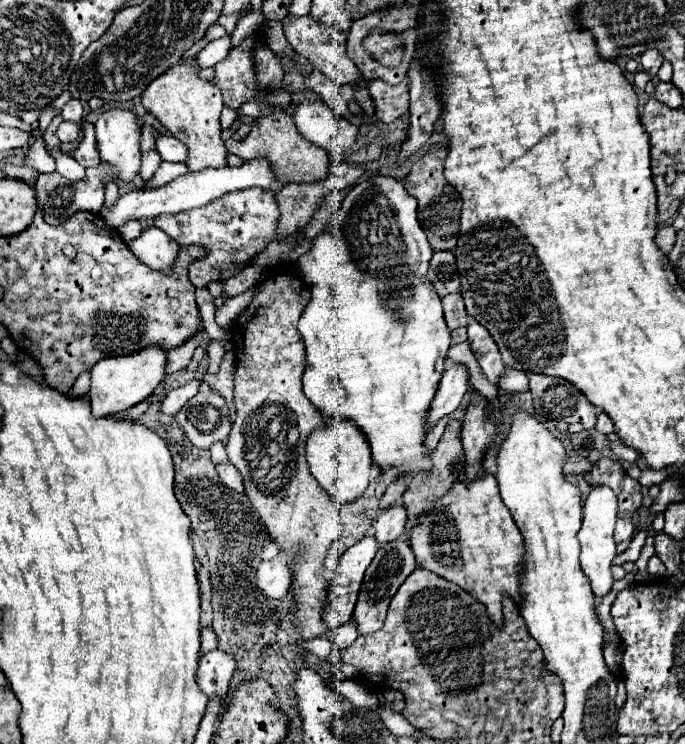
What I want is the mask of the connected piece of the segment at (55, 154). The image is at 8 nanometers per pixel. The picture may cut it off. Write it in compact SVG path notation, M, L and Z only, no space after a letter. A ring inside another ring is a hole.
M52 150L50 156L56 160L56 170L58 170L62 176L70 178L70 180L72 180L72 170L84 170L82 166L78 166L78 164L74 162L72 156L66 156L66 154L60 152L60 150Z

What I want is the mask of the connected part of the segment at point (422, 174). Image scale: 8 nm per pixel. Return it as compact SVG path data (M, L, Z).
M444 144L432 146L422 158L418 158L412 164L410 174L404 180L406 192L418 200L418 222L424 228L428 242L434 250L454 250L460 234L462 200L460 200L460 194L446 182L442 174L446 156L448 156L448 148Z

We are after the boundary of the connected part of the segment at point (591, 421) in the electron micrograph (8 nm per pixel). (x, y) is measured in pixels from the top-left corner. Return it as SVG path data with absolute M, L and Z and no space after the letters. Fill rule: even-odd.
M528 374L532 404L538 416L548 420L564 420L566 424L582 424L594 428L598 410L572 384L544 374Z

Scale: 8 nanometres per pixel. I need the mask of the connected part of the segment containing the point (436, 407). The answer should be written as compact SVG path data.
M448 360L446 372L444 372L440 388L438 388L438 394L436 394L432 408L430 408L430 416L428 416L430 428L434 428L440 418L452 414L460 406L464 394L468 392L468 378L470 378L468 366Z

